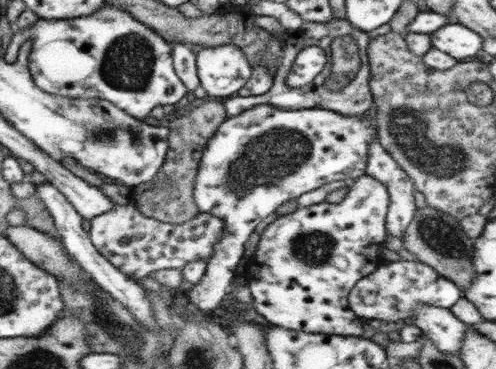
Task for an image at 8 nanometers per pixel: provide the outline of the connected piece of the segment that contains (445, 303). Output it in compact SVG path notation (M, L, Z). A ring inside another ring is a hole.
M399 260L384 262L374 272L360 278L349 293L349 306L360 318L385 319L406 323L418 304L451 309L463 297L463 291L451 279L441 276L422 262Z

